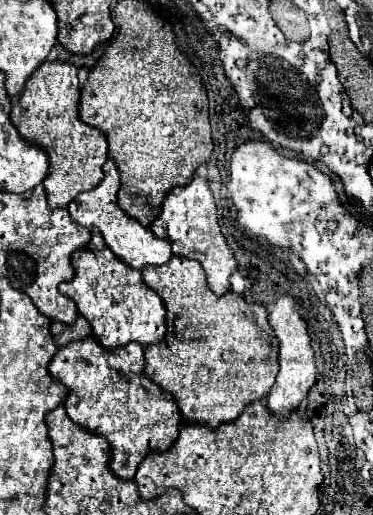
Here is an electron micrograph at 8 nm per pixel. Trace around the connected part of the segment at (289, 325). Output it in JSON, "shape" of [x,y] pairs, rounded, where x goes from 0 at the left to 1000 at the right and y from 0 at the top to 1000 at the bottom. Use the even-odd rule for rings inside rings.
{"shape":[[[751,575],[735,594],[724,598],[718,625],[740,645],[740,656],[751,660],[751,722],[740,730],[735,753],[718,761],[718,792],[735,804],[772,808],[788,792],[804,788],[815,769],[826,765],[831,750],[847,738],[847,703],[842,703],[842,680],[826,652],[826,633],[804,606],[794,602],[794,586],[783,575]]]}

